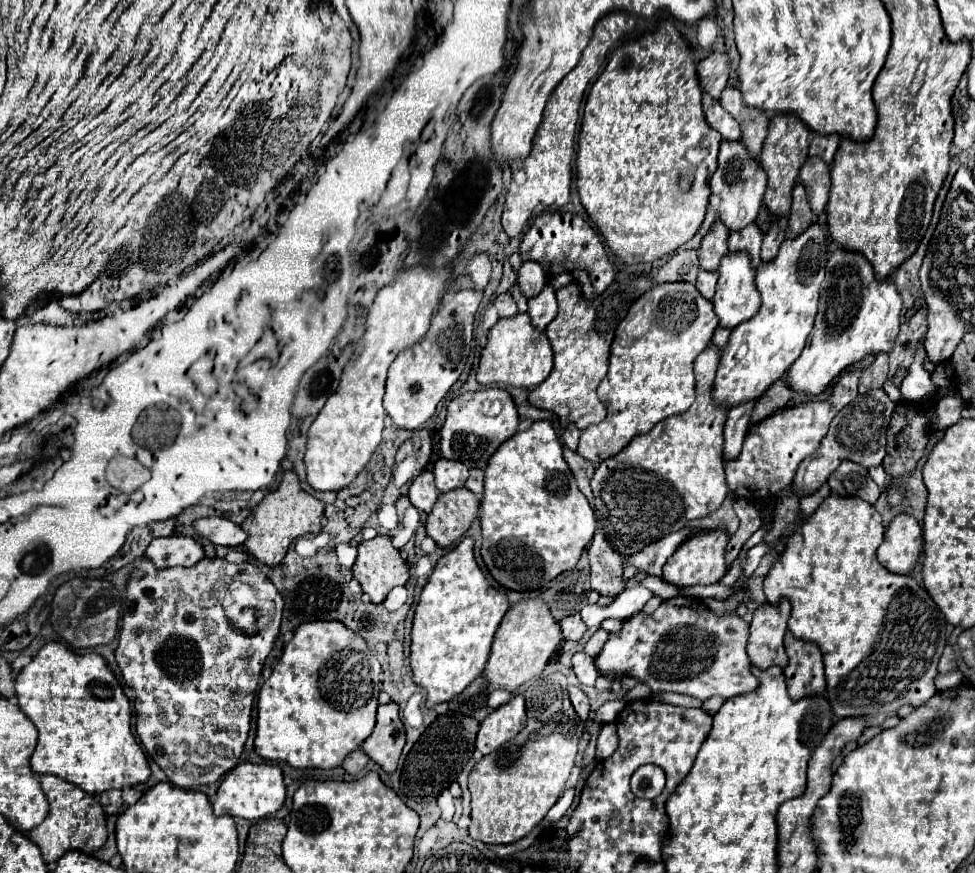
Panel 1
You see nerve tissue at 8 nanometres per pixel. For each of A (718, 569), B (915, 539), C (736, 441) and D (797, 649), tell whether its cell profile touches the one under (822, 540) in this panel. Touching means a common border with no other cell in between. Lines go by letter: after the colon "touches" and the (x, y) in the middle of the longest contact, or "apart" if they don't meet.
A: apart
B: touches (881, 563)
C: apart
D: touches (819, 649)

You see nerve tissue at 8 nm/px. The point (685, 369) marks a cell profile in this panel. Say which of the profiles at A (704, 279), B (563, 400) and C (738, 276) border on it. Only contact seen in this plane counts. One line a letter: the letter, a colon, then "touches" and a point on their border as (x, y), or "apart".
A: touches (701, 293)
B: touches (617, 328)
C: touches (715, 312)

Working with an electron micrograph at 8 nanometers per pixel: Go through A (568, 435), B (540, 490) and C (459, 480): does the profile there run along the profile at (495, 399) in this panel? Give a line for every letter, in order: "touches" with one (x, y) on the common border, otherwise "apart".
A: apart
B: touches (497, 449)
C: touches (455, 460)

